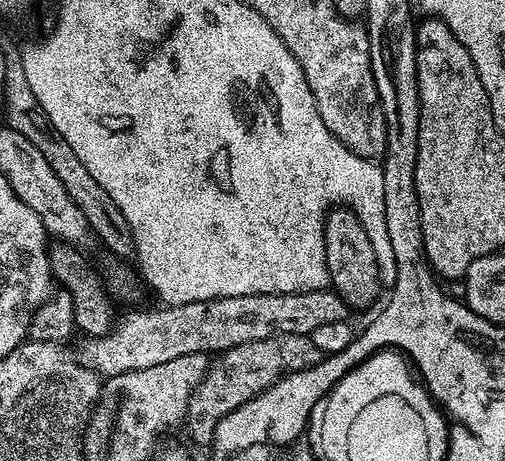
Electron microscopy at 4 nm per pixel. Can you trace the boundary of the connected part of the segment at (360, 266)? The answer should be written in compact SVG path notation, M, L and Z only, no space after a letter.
M336 206L327 213L323 224L325 258L329 270L329 284L348 305L367 308L379 296L381 289L380 262L375 253L376 241L371 240L369 228L357 218L352 208Z

